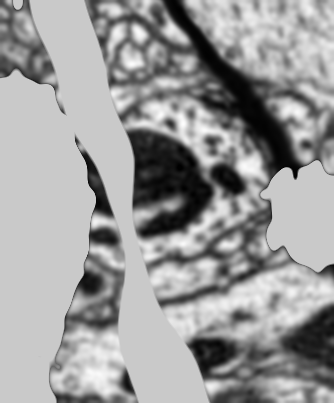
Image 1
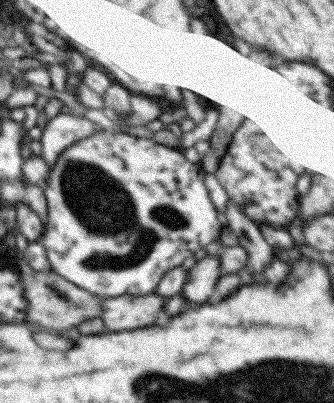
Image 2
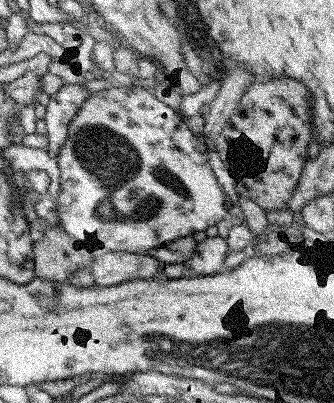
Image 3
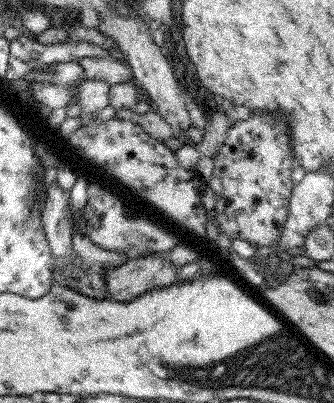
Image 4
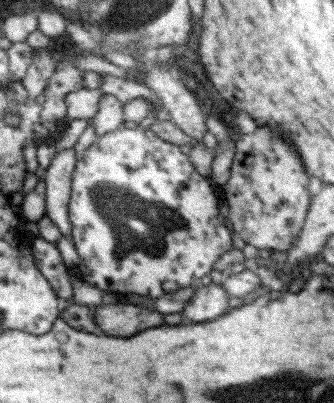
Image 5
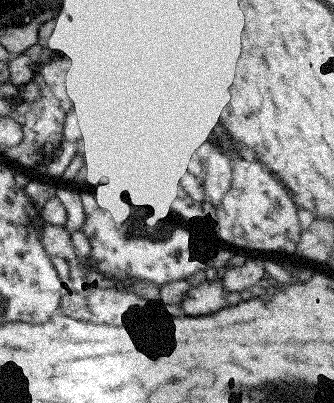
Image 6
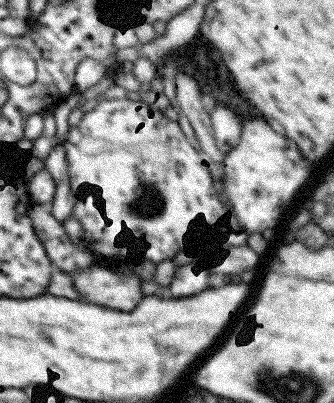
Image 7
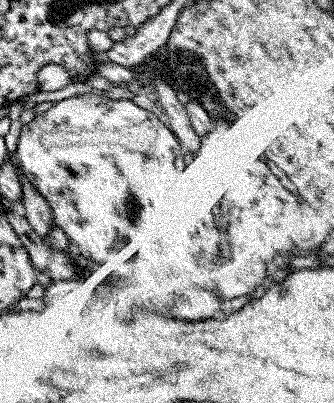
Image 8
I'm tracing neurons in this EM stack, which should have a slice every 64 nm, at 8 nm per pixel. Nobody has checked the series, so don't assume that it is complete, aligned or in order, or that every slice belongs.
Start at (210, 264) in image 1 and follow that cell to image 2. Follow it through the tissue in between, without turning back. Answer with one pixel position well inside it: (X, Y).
(118, 313)

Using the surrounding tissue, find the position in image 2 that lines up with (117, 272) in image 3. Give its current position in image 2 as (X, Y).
(121, 316)

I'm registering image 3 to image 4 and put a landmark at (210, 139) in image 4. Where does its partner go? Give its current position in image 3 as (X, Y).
(217, 108)

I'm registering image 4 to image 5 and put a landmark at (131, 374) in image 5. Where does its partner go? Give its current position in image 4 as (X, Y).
(124, 341)

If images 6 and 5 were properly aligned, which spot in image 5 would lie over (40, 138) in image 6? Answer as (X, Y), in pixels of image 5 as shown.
(43, 121)

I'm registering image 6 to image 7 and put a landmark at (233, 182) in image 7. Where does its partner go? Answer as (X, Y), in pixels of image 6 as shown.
(225, 225)

